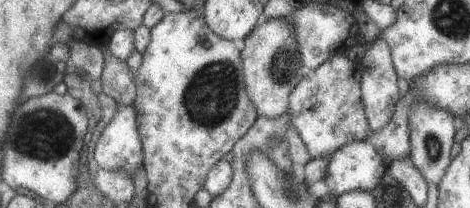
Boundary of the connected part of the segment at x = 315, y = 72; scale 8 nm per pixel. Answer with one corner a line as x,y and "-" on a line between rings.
336,54
319,68
312,69
310,74
300,80
294,93
290,94
288,114
291,118
291,124
302,136
312,158
320,159
324,156
333,156
345,145
370,138
371,129
363,98
364,86
360,66
358,61
351,60
347,54

